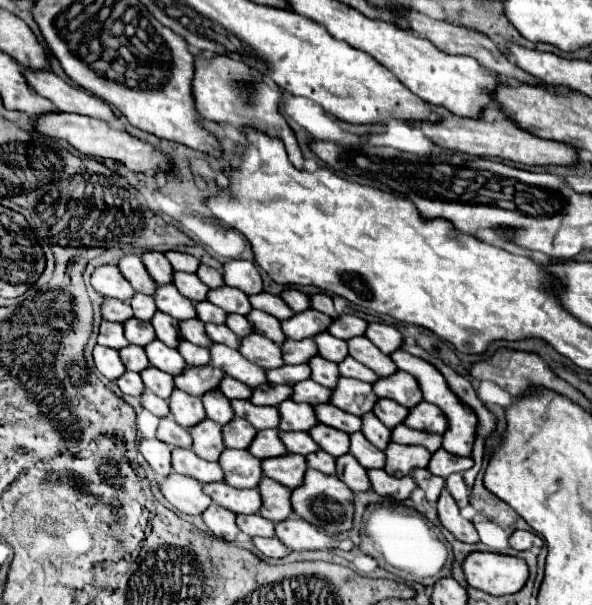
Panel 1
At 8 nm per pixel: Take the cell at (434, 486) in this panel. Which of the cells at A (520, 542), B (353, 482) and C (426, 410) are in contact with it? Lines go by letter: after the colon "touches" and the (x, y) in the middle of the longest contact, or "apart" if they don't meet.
A: apart
B: apart
C: apart

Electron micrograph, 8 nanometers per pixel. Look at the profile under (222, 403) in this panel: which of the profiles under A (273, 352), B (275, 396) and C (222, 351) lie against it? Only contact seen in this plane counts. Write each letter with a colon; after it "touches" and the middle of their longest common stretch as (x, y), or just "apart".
A: apart
B: apart
C: apart

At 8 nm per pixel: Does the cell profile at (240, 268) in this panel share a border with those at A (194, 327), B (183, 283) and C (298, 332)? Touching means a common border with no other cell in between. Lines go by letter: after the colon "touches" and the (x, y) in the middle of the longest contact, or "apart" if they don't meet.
A: apart
B: apart
C: apart

